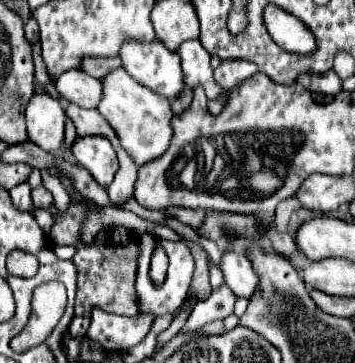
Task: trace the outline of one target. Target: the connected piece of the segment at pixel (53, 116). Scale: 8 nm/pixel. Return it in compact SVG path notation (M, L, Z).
M34 94L26 106L26 128L30 142L46 152L60 148L64 138L66 114L56 98L50 94Z

